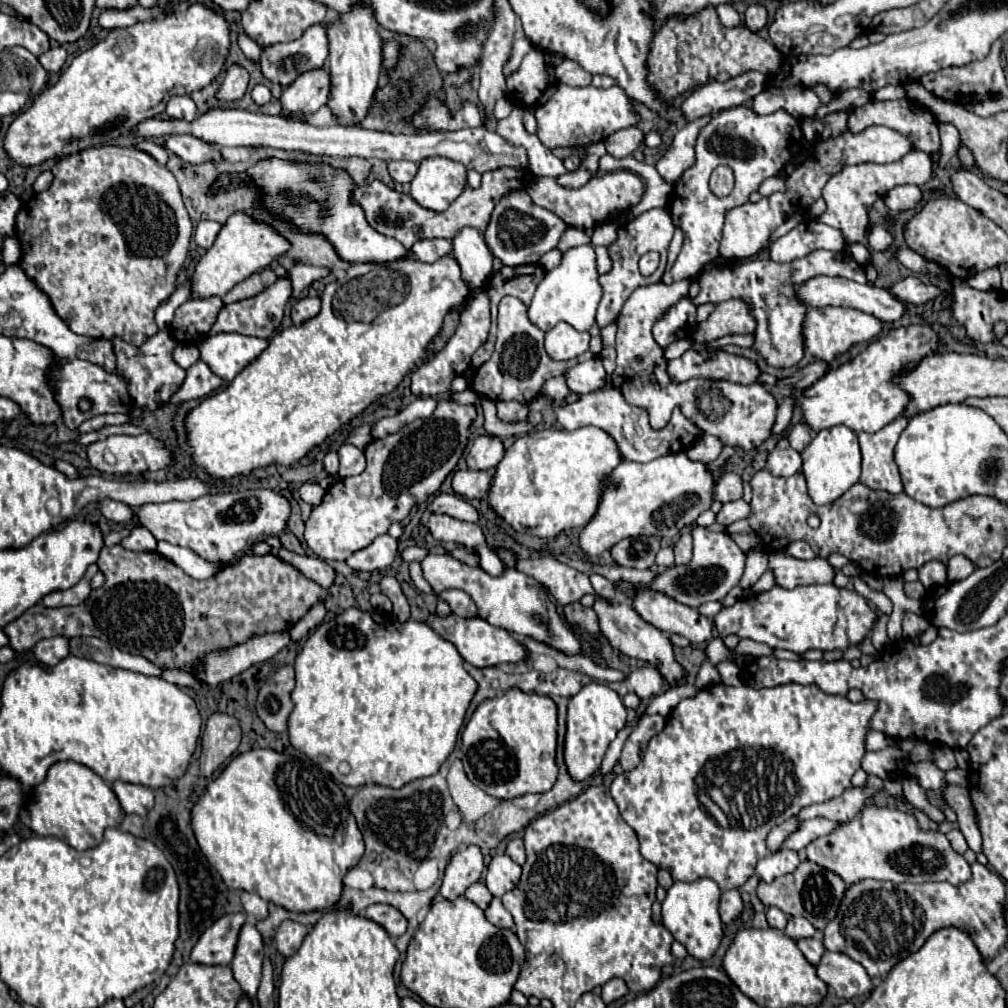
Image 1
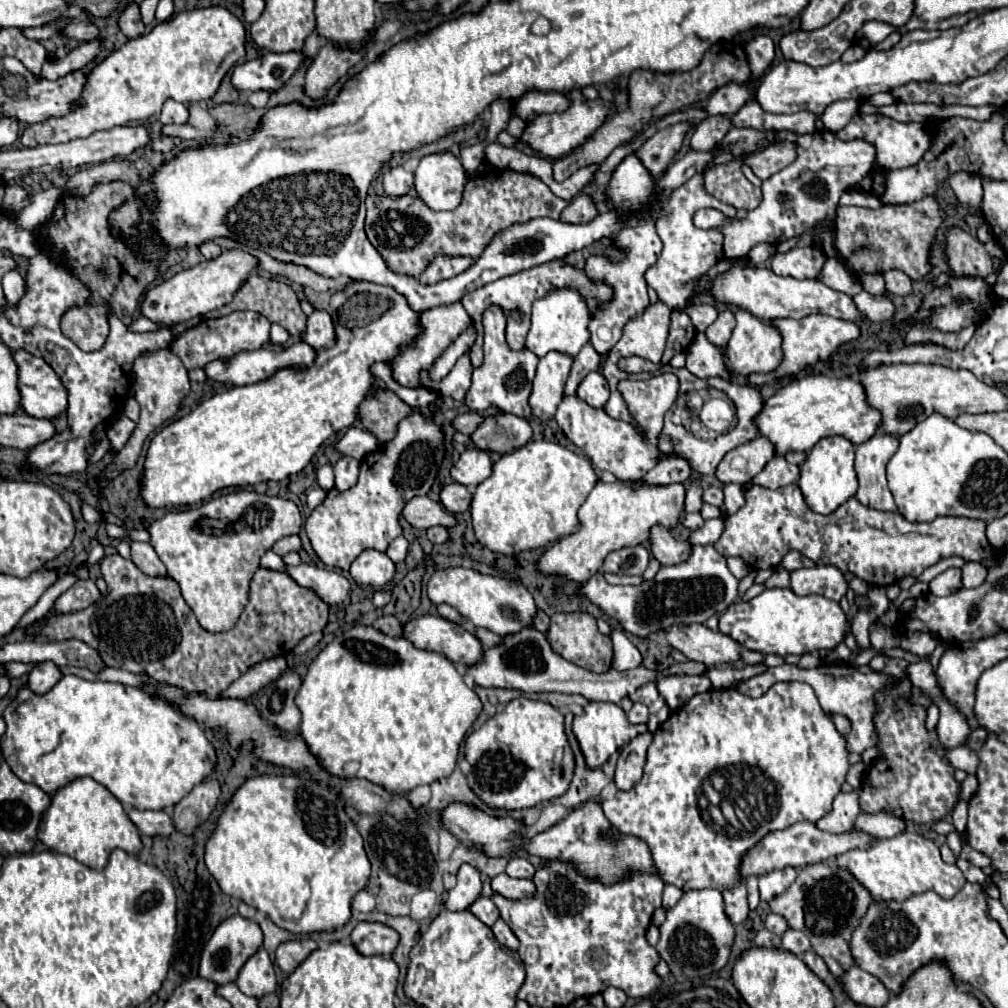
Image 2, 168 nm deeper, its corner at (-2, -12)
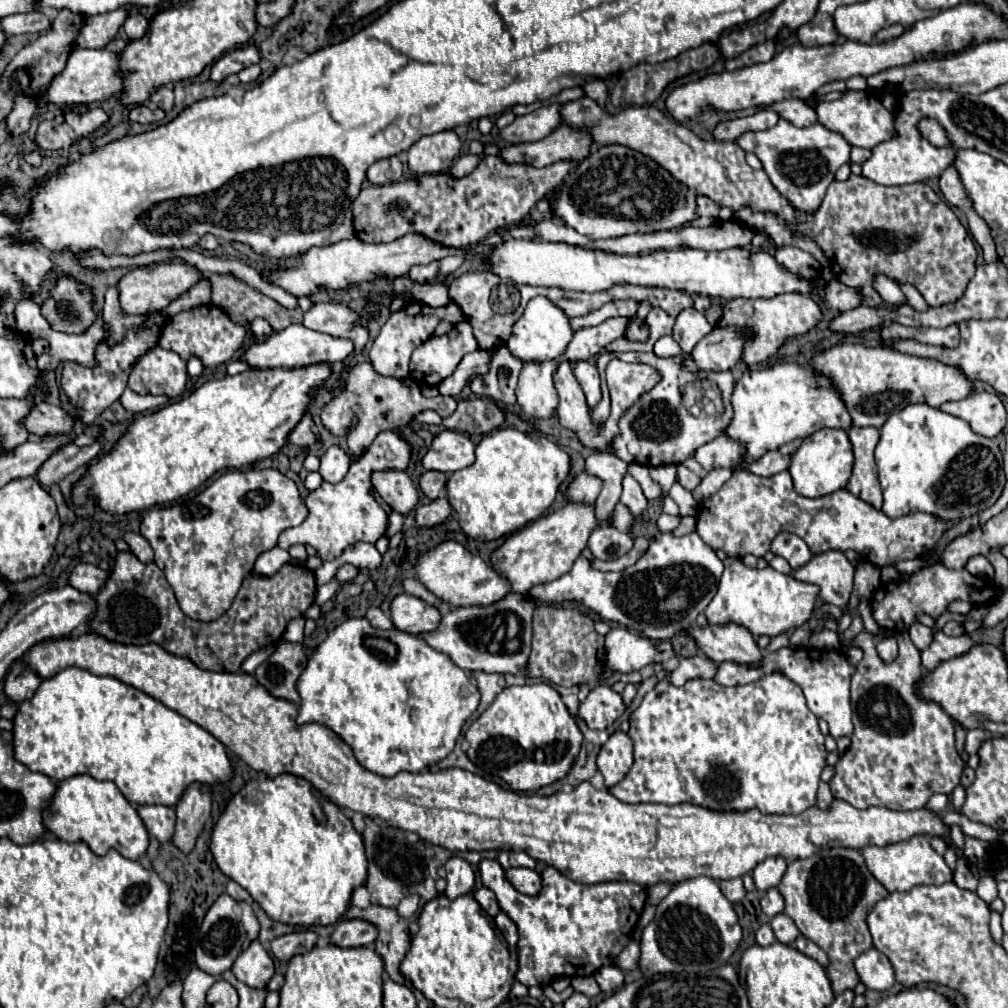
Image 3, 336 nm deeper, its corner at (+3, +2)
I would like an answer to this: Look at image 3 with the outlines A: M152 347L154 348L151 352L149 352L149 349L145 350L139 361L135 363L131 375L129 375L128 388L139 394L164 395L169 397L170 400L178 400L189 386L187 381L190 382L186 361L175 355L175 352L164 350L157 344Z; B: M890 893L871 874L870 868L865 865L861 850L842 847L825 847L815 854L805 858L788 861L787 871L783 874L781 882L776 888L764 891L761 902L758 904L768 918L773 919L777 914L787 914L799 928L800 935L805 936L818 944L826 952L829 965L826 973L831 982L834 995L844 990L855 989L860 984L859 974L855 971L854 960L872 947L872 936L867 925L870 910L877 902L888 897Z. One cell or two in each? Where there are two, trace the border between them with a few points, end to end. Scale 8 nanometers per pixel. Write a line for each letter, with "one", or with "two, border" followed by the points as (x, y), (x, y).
A: one
B: two, border (778, 887), (778, 891), (783, 898), (784, 912)

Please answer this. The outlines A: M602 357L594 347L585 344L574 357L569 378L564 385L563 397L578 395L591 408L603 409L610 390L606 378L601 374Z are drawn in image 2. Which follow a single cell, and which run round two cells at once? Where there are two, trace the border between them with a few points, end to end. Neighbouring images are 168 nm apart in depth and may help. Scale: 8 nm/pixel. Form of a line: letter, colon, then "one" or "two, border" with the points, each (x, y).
A: two, border (599, 370), (591, 371), (579, 383), (576, 388), (577, 394)

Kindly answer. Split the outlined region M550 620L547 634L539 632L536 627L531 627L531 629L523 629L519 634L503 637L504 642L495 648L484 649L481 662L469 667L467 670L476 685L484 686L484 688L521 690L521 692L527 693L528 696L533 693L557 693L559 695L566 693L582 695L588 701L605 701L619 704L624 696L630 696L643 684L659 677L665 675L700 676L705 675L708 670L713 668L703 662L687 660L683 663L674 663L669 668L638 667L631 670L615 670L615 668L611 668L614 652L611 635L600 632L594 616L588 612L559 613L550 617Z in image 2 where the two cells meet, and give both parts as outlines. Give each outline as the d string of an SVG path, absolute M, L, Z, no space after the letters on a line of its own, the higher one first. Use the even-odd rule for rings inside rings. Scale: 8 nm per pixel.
M588 612L559 613L550 620L546 635L556 654L591 672L601 673L611 668L614 652L611 635L600 632L594 616Z
M536 627L523 629L519 634L505 636L503 640L504 642L495 648L484 649L481 662L469 667L467 670L477 686L521 690L521 692L527 693L528 696L533 693L582 695L588 701L605 701L619 704L624 696L630 696L643 684L659 677L665 675L700 676L705 675L708 670L713 668L703 662L687 660L683 663L674 663L669 668L638 667L623 671L609 668L608 671L596 673L585 670L585 668L556 654L550 641L547 640L547 635L536 630Z

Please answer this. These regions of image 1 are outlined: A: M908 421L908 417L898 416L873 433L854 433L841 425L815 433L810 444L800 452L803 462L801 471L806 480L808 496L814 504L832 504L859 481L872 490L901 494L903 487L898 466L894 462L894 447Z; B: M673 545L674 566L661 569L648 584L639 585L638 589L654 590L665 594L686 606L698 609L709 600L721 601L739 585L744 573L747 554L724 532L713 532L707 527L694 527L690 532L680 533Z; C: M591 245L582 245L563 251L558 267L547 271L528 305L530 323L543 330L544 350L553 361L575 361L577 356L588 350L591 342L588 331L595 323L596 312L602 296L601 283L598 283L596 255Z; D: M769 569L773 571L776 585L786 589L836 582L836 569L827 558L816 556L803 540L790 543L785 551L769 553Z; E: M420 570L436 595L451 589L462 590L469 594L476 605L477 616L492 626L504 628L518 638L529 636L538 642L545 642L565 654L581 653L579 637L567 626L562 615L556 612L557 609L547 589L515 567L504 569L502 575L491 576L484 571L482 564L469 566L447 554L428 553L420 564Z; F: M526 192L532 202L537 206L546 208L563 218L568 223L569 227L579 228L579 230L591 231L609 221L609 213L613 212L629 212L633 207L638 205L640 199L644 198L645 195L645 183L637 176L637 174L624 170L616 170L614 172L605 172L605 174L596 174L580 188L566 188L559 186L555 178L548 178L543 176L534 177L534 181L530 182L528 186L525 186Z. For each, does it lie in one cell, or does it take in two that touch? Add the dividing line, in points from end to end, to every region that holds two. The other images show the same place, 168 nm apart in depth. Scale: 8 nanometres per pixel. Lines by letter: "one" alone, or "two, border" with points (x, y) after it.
A: two, border (857, 433), (861, 457), (859, 480)
B: two, border (691, 533), (691, 557), (686, 563), (675, 563)
C: two, border (587, 331), (579, 331), (569, 323), (559, 321), (545, 333)
D: two, border (785, 550), (790, 555), (801, 559), (816, 557)
E: one
F: one

